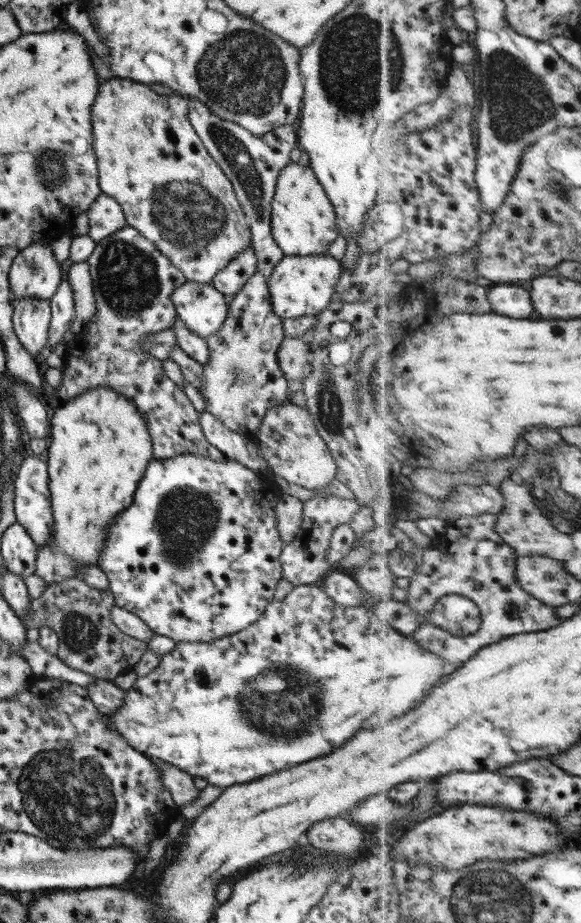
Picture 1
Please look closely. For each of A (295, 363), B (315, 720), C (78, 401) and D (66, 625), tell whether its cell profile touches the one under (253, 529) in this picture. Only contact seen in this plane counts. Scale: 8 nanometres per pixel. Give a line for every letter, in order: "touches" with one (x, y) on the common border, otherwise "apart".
A: apart
B: touches (227, 634)
C: touches (120, 511)
D: touches (112, 596)

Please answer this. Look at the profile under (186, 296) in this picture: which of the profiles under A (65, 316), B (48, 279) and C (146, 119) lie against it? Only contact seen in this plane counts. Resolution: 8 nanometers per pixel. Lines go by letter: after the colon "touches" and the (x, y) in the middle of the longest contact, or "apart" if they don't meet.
A: apart
B: apart
C: touches (197, 282)

